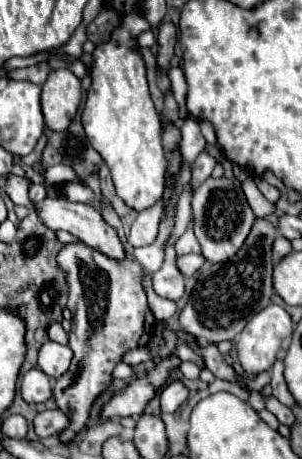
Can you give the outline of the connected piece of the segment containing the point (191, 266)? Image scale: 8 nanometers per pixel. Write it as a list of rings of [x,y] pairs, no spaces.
[[[190,253],[177,257],[176,265],[184,277],[192,277],[192,275],[204,265],[204,261],[206,261],[206,259],[204,259],[202,255]]]

